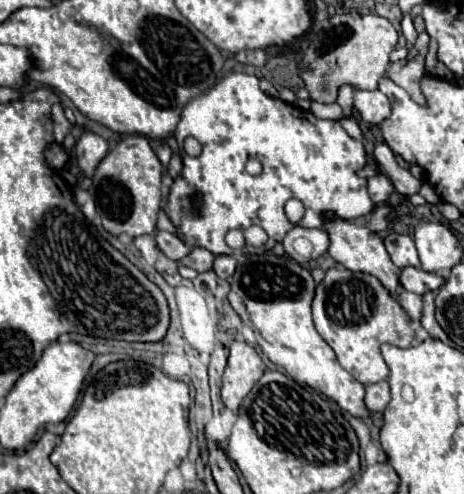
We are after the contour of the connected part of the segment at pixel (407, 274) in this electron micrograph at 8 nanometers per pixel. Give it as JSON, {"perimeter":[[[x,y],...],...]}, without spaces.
{"perimeter":[[[404,268],[402,274],[400,274],[400,282],[406,290],[414,292],[414,294],[426,294],[426,292],[434,292],[438,290],[446,280],[438,274],[432,274],[432,272],[426,272],[422,268]]]}

